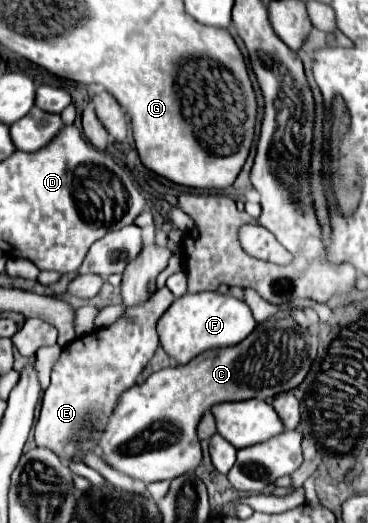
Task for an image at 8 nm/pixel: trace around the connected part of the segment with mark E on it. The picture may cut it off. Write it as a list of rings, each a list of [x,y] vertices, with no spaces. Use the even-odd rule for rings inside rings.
[[[164,286],[156,290],[154,296],[146,300],[146,304],[140,304],[138,308],[126,308],[124,316],[118,318],[114,324],[90,332],[86,336],[80,336],[62,350],[58,362],[54,364],[52,382],[44,392],[42,410],[34,426],[36,446],[52,450],[56,456],[60,456],[60,460],[80,460],[84,452],[98,448],[98,436],[102,436],[102,428],[106,428],[106,420],[110,420],[110,412],[114,412],[114,404],[118,404],[118,396],[122,396],[126,388],[132,388],[138,382],[138,376],[142,374],[144,366],[154,356],[158,348],[156,322],[170,308],[172,302],[174,302],[174,294]]]

